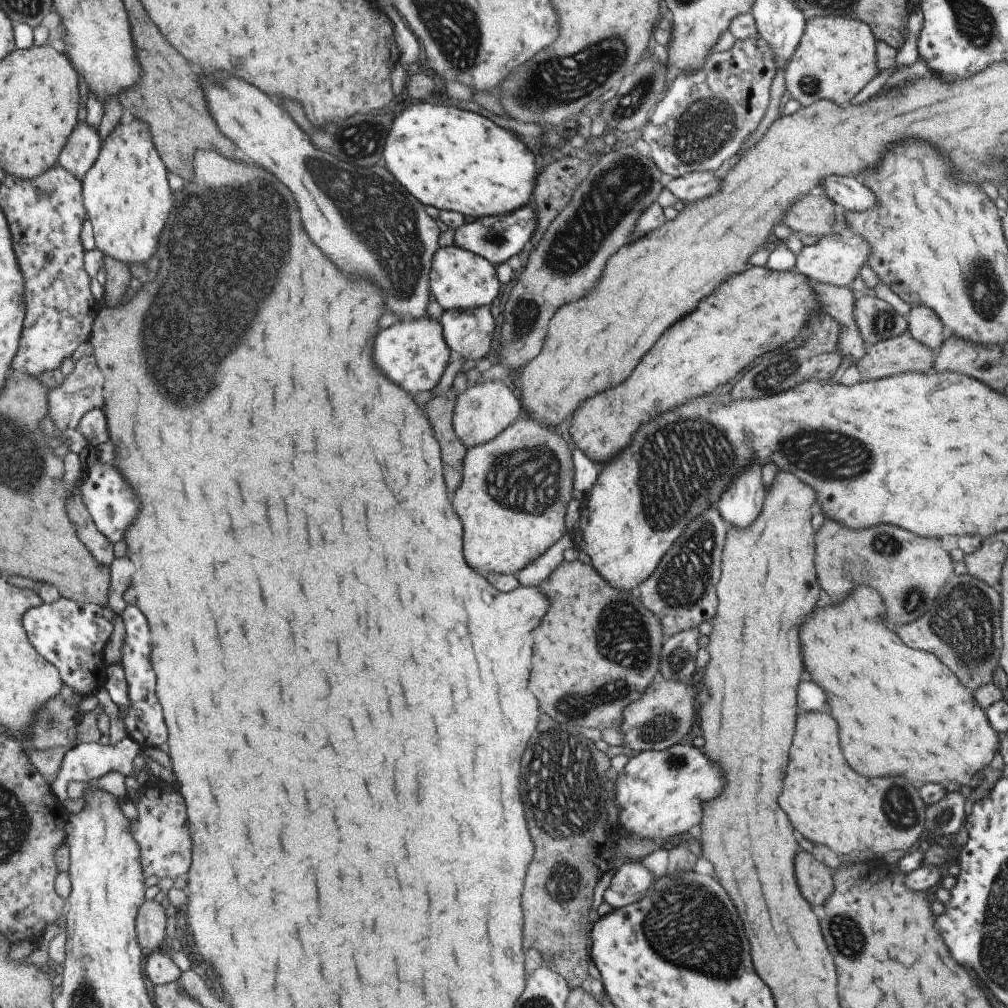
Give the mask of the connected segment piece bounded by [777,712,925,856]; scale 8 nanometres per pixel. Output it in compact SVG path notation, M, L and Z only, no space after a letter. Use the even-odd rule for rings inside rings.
M825 712L797 714L783 790L777 802L803 838L825 844L843 856L855 852L865 854L865 850L874 855L913 849L924 832L925 806L917 788L897 776L863 778L855 774L841 756L837 726ZM913 842L917 844L909 848Z

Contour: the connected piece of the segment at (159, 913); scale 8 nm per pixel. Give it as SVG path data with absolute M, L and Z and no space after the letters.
M159 897L141 905L136 927L141 946L145 946L147 952L155 952L165 945L168 938L167 914L159 904Z

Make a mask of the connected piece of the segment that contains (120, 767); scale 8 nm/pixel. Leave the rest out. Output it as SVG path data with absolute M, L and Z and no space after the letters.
M130 736L117 742L115 746L103 746L103 744L98 742L81 743L65 755L56 781L53 781L51 784L52 791L65 804L69 798L67 796L67 788L69 788L71 782L91 782L91 780L97 780L97 778L105 776L111 770L117 771L124 776L129 776L129 774L136 775L139 784L145 789L151 783L157 784L160 780L152 772L145 774L142 769L137 770L135 768L135 758L137 758L137 754L140 754L141 748L142 746Z

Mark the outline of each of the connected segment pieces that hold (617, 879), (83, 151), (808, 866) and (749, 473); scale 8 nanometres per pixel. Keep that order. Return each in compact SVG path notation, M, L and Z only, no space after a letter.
M641 859L624 860L619 863L609 885L602 894L602 900L614 910L624 907L646 893L655 876L640 864Z
M87 118L80 122L60 154L59 164L81 180L93 168L104 143L99 128L89 124Z
M799 850L795 856L795 878L799 892L813 906L821 904L833 890L831 870L823 861L815 860L811 854L803 850Z
M749 462L733 482L721 492L717 500L717 510L733 526L749 526L759 514L764 497L764 486L761 486L759 464Z

